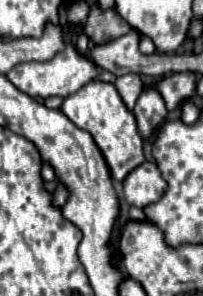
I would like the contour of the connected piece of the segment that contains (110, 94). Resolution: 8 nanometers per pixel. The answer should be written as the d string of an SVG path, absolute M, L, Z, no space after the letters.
M92 80L84 88L80 88L76 94L68 96L62 104L62 110L68 118L72 118L72 122L78 128L92 134L92 138L98 144L98 148L102 150L102 154L110 166L112 178L116 182L122 182L130 170L134 170L136 166L140 166L144 162L142 138L138 134L134 114L124 106L114 84Z

